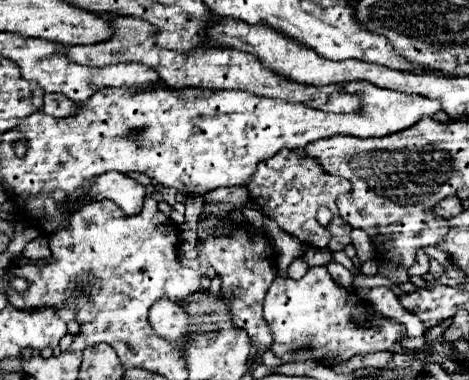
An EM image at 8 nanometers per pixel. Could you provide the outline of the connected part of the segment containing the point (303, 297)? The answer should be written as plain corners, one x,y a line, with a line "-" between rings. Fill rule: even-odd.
313,266
301,280
291,278
277,278
267,296
265,296
265,320
273,332
275,344
271,350
283,362
297,362
297,360
325,360
331,354
339,354
337,362
349,360
353,354
367,354
387,350
395,342
403,342
399,336
405,330
393,318
381,320
373,324
369,320
369,310
373,306
359,300
357,294
337,286
329,276
325,266
-
361,312
367,316
367,322
355,324
351,322
351,314

